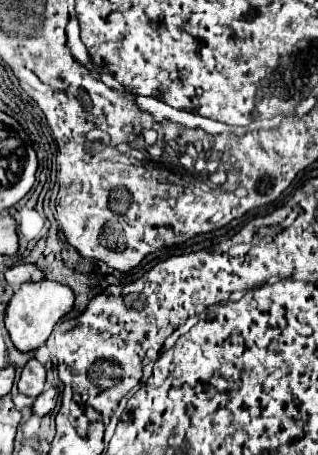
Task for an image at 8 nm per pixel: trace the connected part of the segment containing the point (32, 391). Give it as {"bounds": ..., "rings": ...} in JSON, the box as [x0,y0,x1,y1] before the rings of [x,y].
{"bounds":[17,359,45,397],"rings":[[[29,359],[27,365],[21,371],[21,379],[17,383],[19,391],[23,395],[29,397],[37,397],[43,393],[43,385],[45,385],[45,367],[37,361],[37,359]]]}

